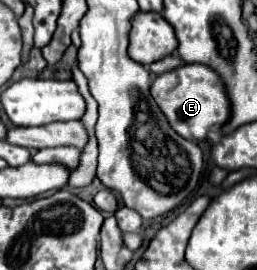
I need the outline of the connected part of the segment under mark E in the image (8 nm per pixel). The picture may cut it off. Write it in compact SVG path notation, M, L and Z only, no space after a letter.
M201 63L181 65L173 71L157 75L151 85L151 95L161 107L169 125L189 141L193 139L201 141L211 133L219 133L231 113L221 77L215 71L209 71L209 67Z

